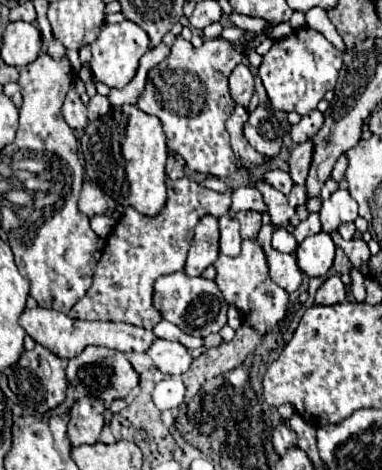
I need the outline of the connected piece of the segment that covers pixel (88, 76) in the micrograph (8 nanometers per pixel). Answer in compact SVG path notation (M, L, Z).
M82 66L79 72L77 73L78 77L84 82L86 87L86 93L91 98L95 96L96 91L96 83L97 80L94 77L94 74L90 67Z

